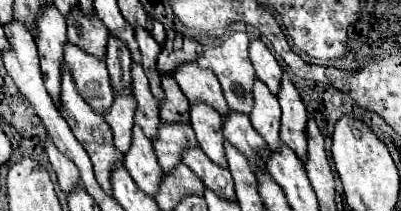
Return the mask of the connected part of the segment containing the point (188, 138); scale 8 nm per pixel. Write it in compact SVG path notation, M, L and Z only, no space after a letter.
M164 122L158 128L158 136L156 140L152 140L156 158L162 166L164 172L170 172L182 158L182 150L188 146L194 146L196 138L194 138L194 130L190 124L186 122Z

